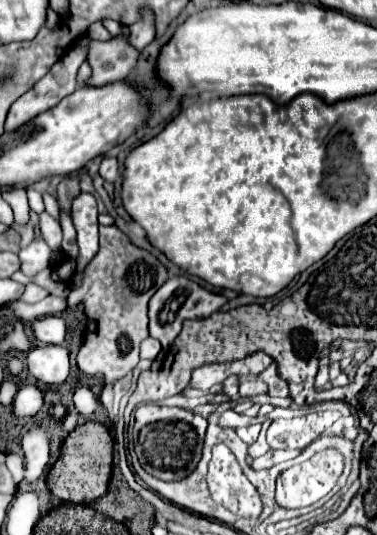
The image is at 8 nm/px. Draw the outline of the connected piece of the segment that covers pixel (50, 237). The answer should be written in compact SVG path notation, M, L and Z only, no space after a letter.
M45 211L39 215L39 229L45 243L49 243L53 251L61 251L61 225Z

